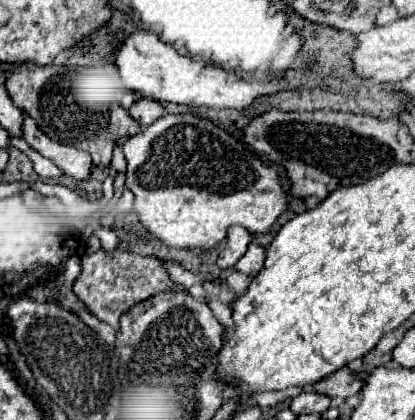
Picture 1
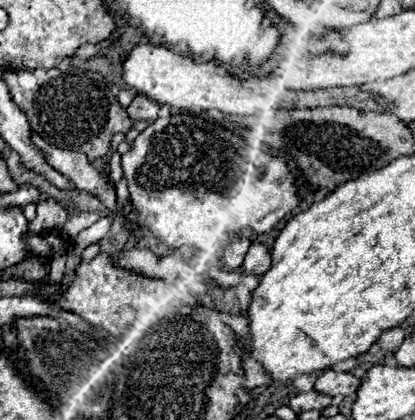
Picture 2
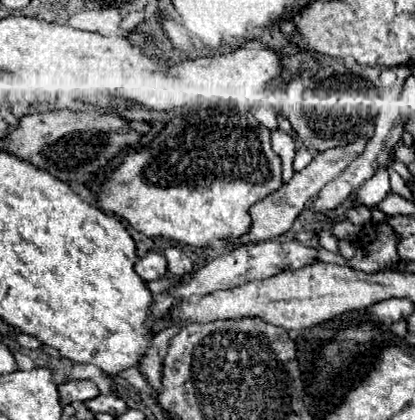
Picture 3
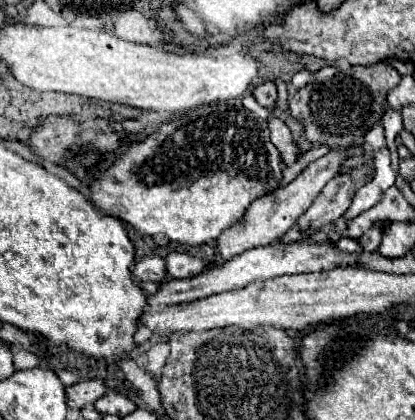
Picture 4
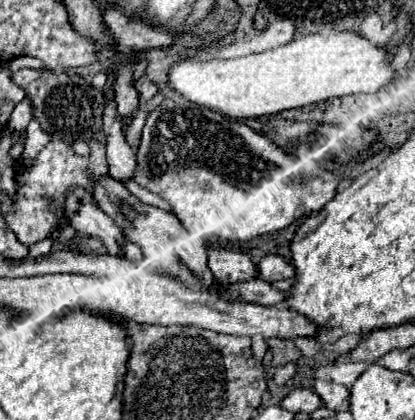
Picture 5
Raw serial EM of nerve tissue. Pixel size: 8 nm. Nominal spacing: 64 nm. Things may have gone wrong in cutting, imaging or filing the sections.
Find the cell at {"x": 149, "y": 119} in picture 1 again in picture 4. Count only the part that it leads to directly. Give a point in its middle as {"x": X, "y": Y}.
{"x": 265, "y": 95}

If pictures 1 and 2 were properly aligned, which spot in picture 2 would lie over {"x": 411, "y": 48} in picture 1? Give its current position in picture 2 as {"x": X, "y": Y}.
{"x": 413, "y": 44}

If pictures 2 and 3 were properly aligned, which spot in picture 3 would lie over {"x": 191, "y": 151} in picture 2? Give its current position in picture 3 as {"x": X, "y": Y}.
{"x": 217, "y": 147}

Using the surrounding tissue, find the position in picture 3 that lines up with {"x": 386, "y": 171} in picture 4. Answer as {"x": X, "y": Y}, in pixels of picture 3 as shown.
{"x": 382, "y": 171}

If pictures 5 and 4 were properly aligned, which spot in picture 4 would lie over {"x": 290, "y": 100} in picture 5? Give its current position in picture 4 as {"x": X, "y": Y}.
{"x": 120, "y": 97}

